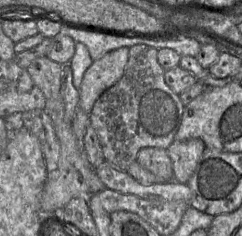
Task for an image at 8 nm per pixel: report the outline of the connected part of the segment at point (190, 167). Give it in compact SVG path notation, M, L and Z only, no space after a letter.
M199 138L174 140L171 143L166 150L172 161L173 179L176 182L188 183L205 148L205 143Z

